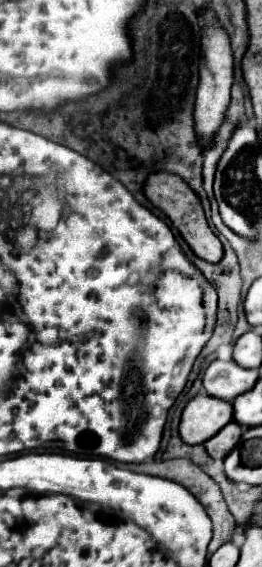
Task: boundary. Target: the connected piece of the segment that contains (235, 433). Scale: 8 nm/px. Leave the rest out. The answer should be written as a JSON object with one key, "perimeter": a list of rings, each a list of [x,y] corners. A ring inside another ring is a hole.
{"perimeter":[[[230,421],[224,429],[220,429],[210,441],[204,443],[206,447],[206,453],[212,457],[212,459],[224,459],[240,441],[242,437],[242,431],[240,425],[236,425],[234,421]]]}

